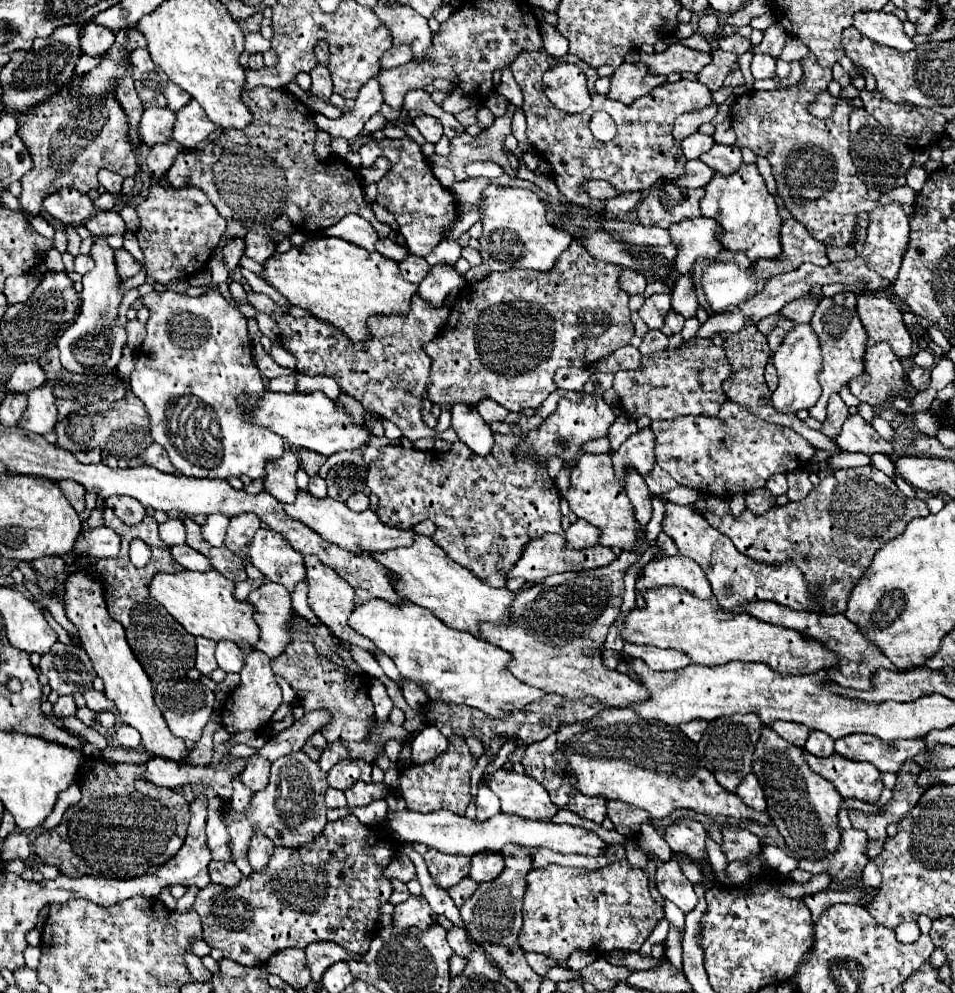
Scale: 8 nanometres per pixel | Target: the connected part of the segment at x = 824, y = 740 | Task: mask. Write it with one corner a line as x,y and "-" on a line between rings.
810,731
804,749
810,751
810,753
814,753
814,755
818,755
818,757
828,757
828,755
834,753
834,739
828,737
826,733

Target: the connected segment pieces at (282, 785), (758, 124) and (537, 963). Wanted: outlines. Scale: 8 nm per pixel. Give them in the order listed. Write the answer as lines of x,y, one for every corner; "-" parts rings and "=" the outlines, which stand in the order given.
296,751
276,759
272,763
268,787
256,793
256,797
252,797
250,811
246,815
236,813
234,809
228,811
228,805
224,807
224,823
230,831
232,861
246,857
248,833
252,831
268,835
274,841
274,845
300,847
306,841
312,841
312,837
316,837
316,833
322,833
326,825
326,805
324,805
326,789
328,789
326,773
304,751
=
812,53
800,63
804,67
804,85
780,91
750,91
736,97
730,117
732,129
736,131
736,145
750,147
756,155
770,161
778,195
784,199
792,217
798,219
816,241
848,247
852,243
858,213
870,213
870,209
874,211
876,207
884,207
892,201
914,205
916,191
904,185
884,193
878,201
868,197
868,187
856,177
856,167
848,151
850,99
838,99
838,105
828,119
814,117
808,107
816,101
818,93
828,87
832,71
822,69
=
526,953
526,959
528,959
528,965
540,975
540,977
546,977
548,969
556,967
558,963
552,961
550,957
544,957
542,953

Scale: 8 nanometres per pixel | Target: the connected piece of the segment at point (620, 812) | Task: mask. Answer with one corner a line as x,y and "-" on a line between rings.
608,801
608,817
614,823
614,829
622,835
638,835
638,827
642,821
650,821
644,809
636,809
624,801

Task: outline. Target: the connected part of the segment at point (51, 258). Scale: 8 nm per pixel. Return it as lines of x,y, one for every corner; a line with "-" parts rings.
50,247
50,251
46,253
46,265
48,265
50,271
64,271
62,253
56,247

